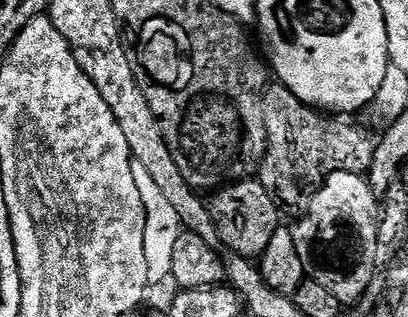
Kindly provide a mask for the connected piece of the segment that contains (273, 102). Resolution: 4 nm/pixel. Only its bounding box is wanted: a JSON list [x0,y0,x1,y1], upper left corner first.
[259,84,375,207]

